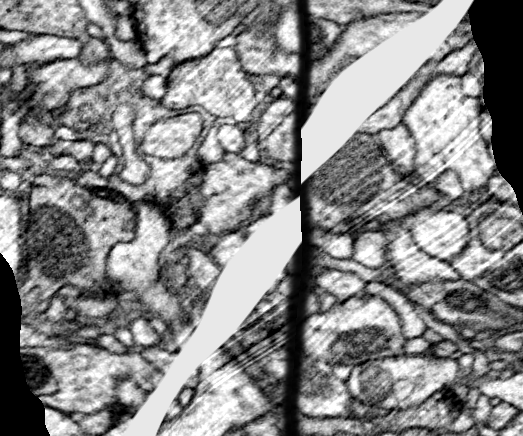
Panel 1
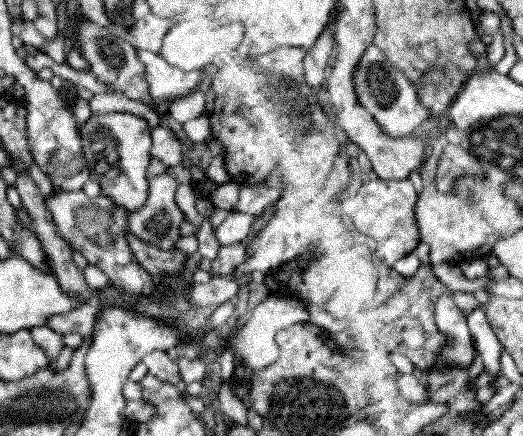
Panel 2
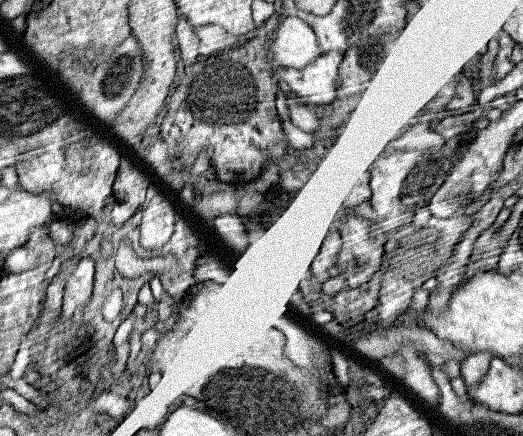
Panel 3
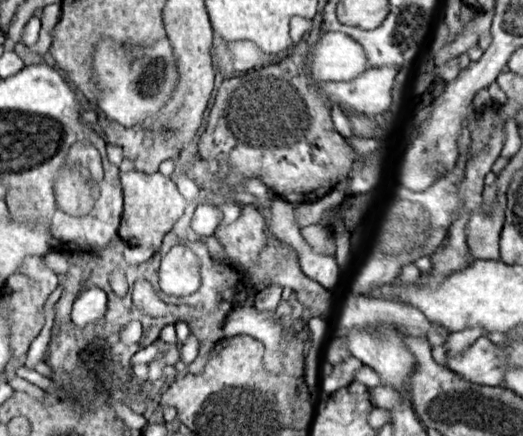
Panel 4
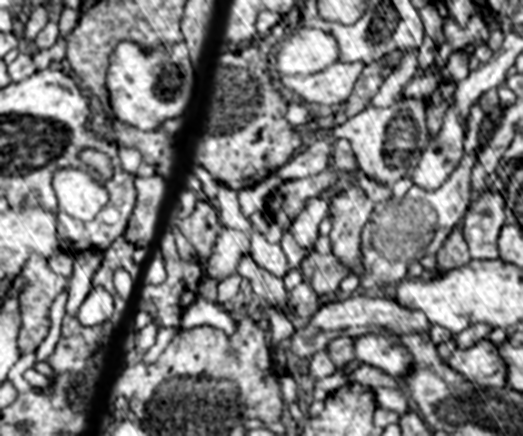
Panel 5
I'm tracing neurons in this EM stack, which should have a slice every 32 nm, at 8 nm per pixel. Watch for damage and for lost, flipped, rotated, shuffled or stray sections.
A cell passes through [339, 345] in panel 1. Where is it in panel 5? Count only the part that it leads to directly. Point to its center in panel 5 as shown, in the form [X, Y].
[387, 140]

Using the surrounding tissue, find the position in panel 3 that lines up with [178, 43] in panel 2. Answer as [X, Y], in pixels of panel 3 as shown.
[305, 40]

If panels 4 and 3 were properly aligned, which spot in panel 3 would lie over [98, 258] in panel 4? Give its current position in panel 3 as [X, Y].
[93, 219]

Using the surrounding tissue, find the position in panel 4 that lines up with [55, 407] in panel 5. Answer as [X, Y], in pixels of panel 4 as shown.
[47, 404]

